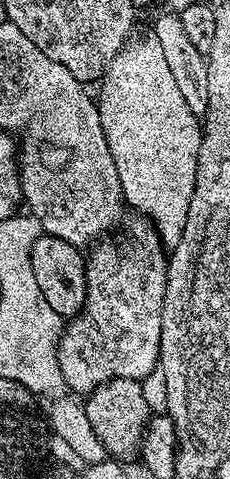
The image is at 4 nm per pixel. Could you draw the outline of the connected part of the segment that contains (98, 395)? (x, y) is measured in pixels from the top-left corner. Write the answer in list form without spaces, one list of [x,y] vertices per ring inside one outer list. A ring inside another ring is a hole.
[[[114,379],[96,387],[85,398],[88,423],[92,423],[92,431],[104,443],[107,458],[115,462],[127,463],[139,456],[142,448],[142,437],[146,434],[146,425],[152,416],[148,402],[144,399],[141,381],[132,379]]]

